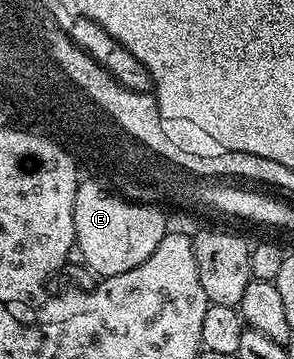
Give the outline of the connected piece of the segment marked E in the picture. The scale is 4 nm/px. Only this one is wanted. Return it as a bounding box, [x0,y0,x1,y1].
[74,180,170,279]

